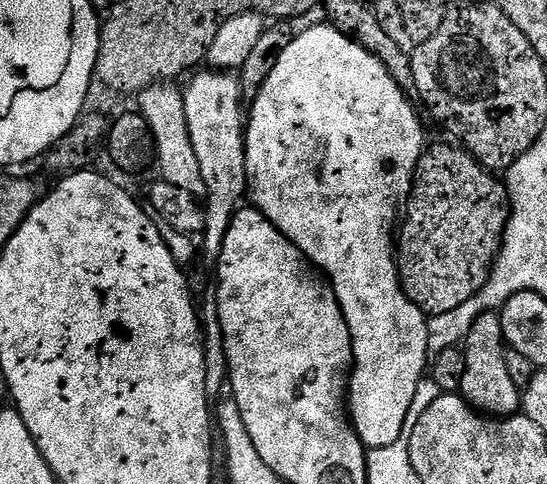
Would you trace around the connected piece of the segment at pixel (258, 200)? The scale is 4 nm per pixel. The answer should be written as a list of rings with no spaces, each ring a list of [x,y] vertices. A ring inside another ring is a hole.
[[[331,23],[316,25],[305,33],[297,32],[293,41],[280,55],[269,78],[262,83],[256,101],[250,105],[250,116],[246,121],[244,134],[244,149],[246,150],[246,171],[248,172],[248,188],[251,204],[260,210],[290,243],[294,243],[304,253],[305,258],[327,280],[336,293],[338,303],[342,307],[342,315],[346,319],[346,327],[350,327],[352,340],[352,372],[346,394],[346,408],[352,423],[352,429],[363,443],[365,450],[371,451],[390,447],[394,439],[405,436],[409,424],[408,412],[410,403],[414,403],[414,391],[418,391],[418,383],[425,380],[426,370],[430,365],[428,351],[429,318],[420,310],[400,286],[400,271],[397,258],[394,256],[394,234],[398,229],[396,212],[400,209],[400,197],[413,190],[414,178],[418,173],[421,157],[426,152],[424,146],[424,125],[416,114],[416,109],[410,98],[400,89],[398,83],[390,75],[382,62],[370,51],[366,50],[348,33],[343,33]]]

